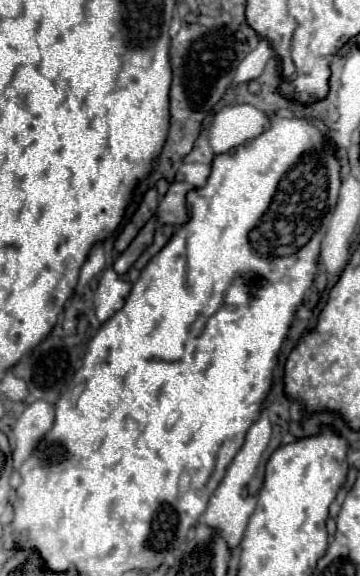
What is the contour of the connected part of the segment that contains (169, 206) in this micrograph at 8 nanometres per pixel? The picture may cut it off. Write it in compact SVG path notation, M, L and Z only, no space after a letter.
M173 182L169 186L167 194L159 200L159 208L157 208L157 222L159 224L179 226L179 224L185 224L189 220L187 208L185 208L185 194L191 188L193 186L187 182Z

